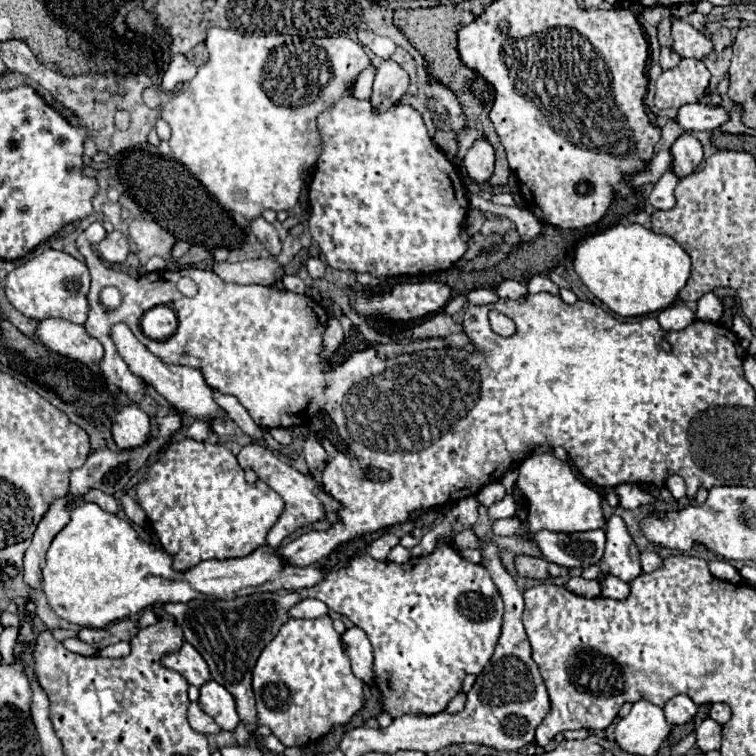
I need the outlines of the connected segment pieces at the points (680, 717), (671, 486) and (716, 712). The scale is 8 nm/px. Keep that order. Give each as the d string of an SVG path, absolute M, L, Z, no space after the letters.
M676 695L672 697L666 705L664 705L664 713L666 713L666 721L670 725L680 725L680 723L688 723L698 711L698 705L688 697L688 695Z
M670 473L666 477L666 489L672 493L674 499L682 499L686 495L686 485L684 485L684 479L676 473Z
M716 703L716 705L710 707L710 717L712 717L718 725L724 725L724 723L728 723L728 719L730 719L730 707L724 705L724 703Z

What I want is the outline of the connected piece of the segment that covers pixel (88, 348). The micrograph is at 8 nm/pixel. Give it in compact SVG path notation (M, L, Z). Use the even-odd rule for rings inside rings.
M44 319L38 323L38 339L52 351L80 361L88 367L100 363L104 349L98 339L92 339L84 327L64 319Z

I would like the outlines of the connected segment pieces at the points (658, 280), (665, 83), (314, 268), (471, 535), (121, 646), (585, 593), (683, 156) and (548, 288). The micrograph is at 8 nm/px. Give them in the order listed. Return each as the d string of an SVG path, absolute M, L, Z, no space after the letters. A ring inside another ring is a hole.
M614 225L600 235L584 237L576 247L572 263L582 283L622 317L640 317L672 307L690 279L692 267L690 255L674 239L648 231L642 225Z
M682 59L678 67L662 71L656 81L656 107L680 109L682 105L696 103L704 97L710 73L702 61Z
M310 257L308 263L306 263L306 269L308 269L308 273L310 273L312 279L322 279L326 265L324 265L322 259L312 259L312 257Z
M464 529L464 531L460 531L458 535L454 535L454 545L460 549L460 551L464 551L464 549L482 549L482 539L472 531L472 529Z
M120 641L120 643L114 643L112 647L104 647L98 651L100 657L126 657L130 653L130 643L128 641Z
M570 577L570 581L566 583L566 589L570 589L576 595L582 595L582 597L598 597L600 595L600 583L586 581L582 577Z
M684 133L682 137L678 137L678 141L672 145L672 155L674 155L674 169L678 177L686 177L692 171L696 171L696 167L702 163L704 159L704 151L702 151L702 143L692 135L692 133Z
M536 275L528 281L528 291L530 293L550 293L550 295L560 295L560 287L552 283L546 275Z

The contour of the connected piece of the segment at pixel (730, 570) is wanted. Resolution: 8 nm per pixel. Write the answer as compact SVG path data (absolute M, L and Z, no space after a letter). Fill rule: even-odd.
M718 559L709 561L709 570L714 577L722 581L738 584L742 579L740 573L731 564Z

